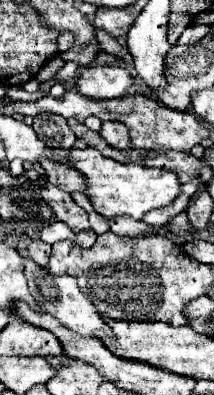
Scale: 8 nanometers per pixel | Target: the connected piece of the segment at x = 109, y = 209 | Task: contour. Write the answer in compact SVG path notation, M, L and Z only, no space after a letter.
M90 146L84 150L70 150L66 160L70 168L78 170L88 178L86 196L92 200L94 210L106 218L130 216L134 220L142 220L144 214L148 214L150 210L172 204L182 190L182 182L172 170L146 168L140 164L120 164L112 158L104 158L96 148Z

